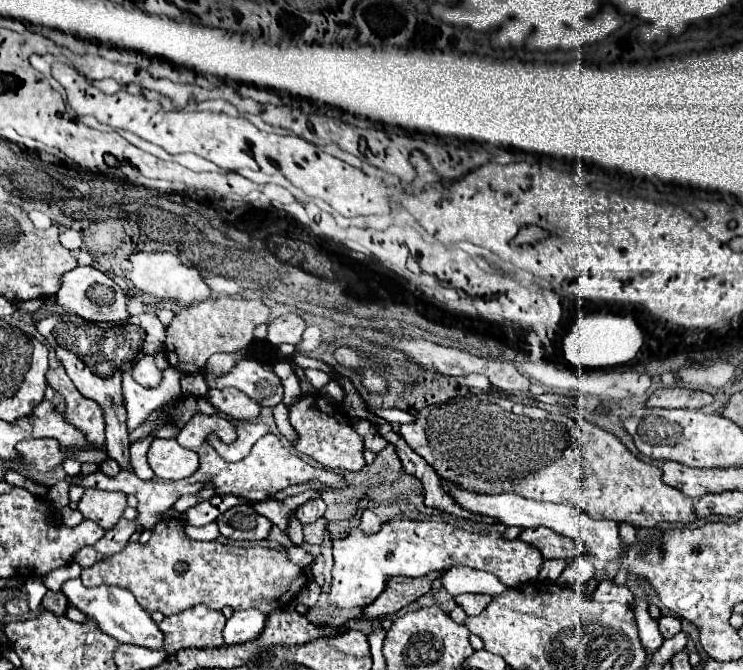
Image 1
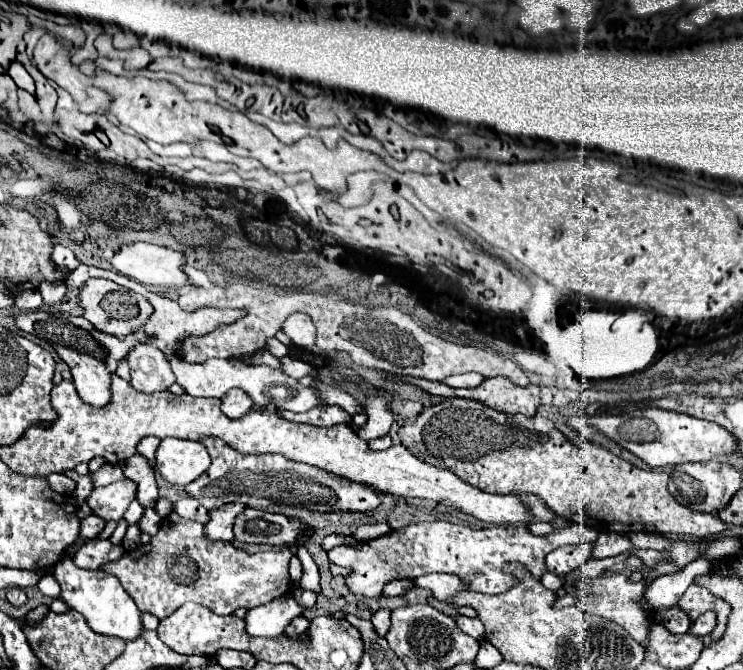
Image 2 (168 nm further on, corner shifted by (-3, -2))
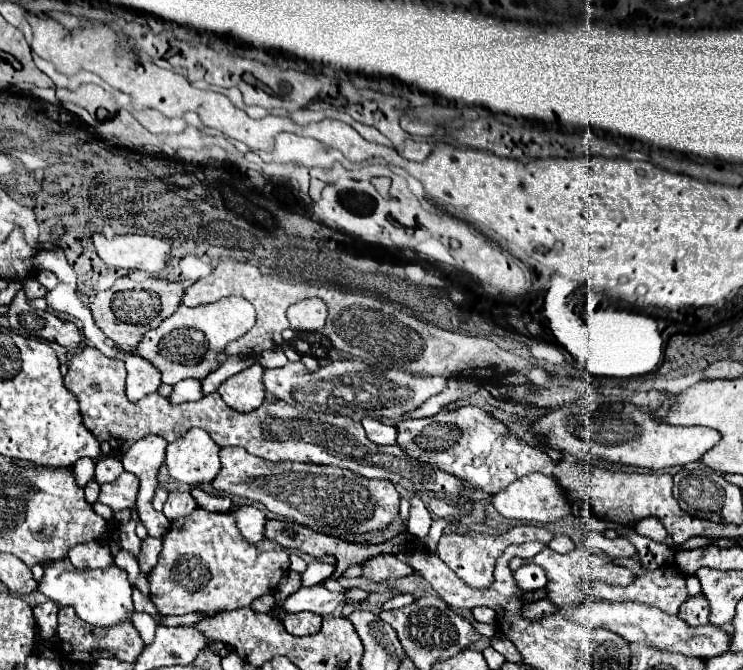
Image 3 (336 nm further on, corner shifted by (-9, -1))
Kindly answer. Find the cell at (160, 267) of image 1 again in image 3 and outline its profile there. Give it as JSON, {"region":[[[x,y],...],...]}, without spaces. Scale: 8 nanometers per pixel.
{"region":[[[101,233],[93,235],[93,245],[97,255],[111,267],[147,271],[149,275],[159,275],[167,269],[171,245],[151,237],[151,235],[115,235],[107,239]]]}

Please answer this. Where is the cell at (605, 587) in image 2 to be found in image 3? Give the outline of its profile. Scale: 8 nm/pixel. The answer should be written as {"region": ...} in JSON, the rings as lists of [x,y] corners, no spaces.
{"region":[[[545,547],[541,553],[537,553],[533,559],[513,559],[511,561],[511,569],[517,571],[517,567],[523,567],[527,565],[527,561],[531,563],[537,563],[539,567],[545,569],[547,573],[547,593],[549,593],[549,599],[557,605],[557,607],[567,607],[567,605],[579,605],[583,603],[585,599],[589,599],[589,595],[579,587],[583,581],[591,579],[591,581],[603,581],[603,583],[609,583],[609,585],[629,585],[635,581],[635,575],[627,569],[627,567],[621,567],[621,565],[615,565],[611,563],[609,559],[601,557],[601,555],[593,555],[593,553],[585,553],[583,549],[575,549],[567,555],[561,555],[561,553],[555,553],[553,549]]]}

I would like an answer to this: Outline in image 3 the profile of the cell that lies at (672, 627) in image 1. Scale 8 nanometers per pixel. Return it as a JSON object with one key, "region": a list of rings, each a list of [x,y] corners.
{"region":[[[703,593],[695,595],[695,597],[689,597],[681,607],[679,607],[679,619],[685,621],[687,625],[691,627],[697,627],[697,625],[705,625],[709,619],[709,607],[707,607],[707,599]]]}

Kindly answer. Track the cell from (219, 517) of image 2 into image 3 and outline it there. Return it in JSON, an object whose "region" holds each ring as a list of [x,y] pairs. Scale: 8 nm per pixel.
{"region":[[[243,505],[239,507],[235,513],[235,521],[237,521],[237,529],[239,533],[249,541],[249,543],[257,543],[263,537],[263,525],[267,521],[267,515],[263,515],[263,511],[259,511],[257,507],[249,507]]]}

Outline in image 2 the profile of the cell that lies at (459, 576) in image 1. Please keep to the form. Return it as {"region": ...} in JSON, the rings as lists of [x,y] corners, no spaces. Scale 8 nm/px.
{"region":[[[425,574],[413,582],[415,582],[415,586],[429,588],[433,592],[433,596],[441,602],[445,602],[459,590],[467,590],[467,586],[457,576],[451,576],[451,574]]]}

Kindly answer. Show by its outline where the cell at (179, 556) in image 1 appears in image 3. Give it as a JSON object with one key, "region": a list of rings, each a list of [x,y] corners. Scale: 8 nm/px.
{"region":[[[195,509],[191,515],[179,517],[171,523],[167,535],[163,537],[159,561],[147,575],[147,581],[151,587],[151,601],[163,615],[185,615],[193,611],[215,613],[249,607],[251,601],[259,599],[265,593],[275,591],[287,571],[289,571],[289,553],[279,551],[257,553],[257,549],[239,535],[233,513],[209,513],[205,509]]]}

